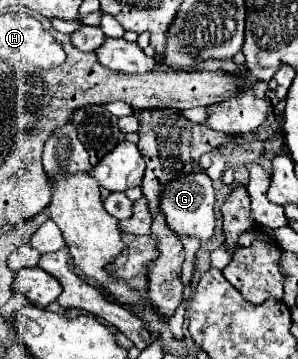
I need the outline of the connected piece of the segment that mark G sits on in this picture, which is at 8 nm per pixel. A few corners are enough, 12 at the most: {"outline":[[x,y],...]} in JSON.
{"outline":[[203,171],[161,189],[159,209],[171,231],[209,241],[215,193]]}

